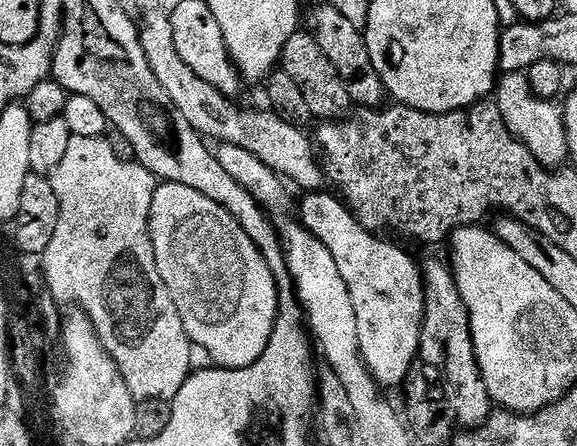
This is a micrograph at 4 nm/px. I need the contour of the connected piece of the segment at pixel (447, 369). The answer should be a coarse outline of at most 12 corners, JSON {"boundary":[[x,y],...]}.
{"boundary":[[425,265],[421,357],[467,427],[492,416],[454,272]]}

